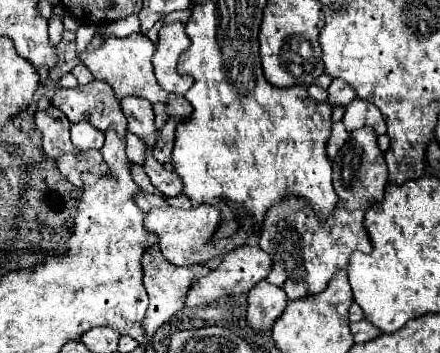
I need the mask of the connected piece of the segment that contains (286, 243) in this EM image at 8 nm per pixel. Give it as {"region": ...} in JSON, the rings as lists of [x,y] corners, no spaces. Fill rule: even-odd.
{"region":[[[371,127],[353,131],[333,159],[333,183],[339,201],[325,223],[313,215],[313,207],[309,207],[305,199],[285,199],[285,203],[277,203],[277,207],[271,207],[269,215],[265,215],[259,247],[273,259],[273,271],[267,281],[281,287],[289,299],[315,295],[327,287],[329,279],[339,269],[347,269],[353,251],[371,253],[369,235],[363,227],[363,213],[367,207],[383,199],[387,179],[385,159],[377,145],[375,131],[371,131]]]}

